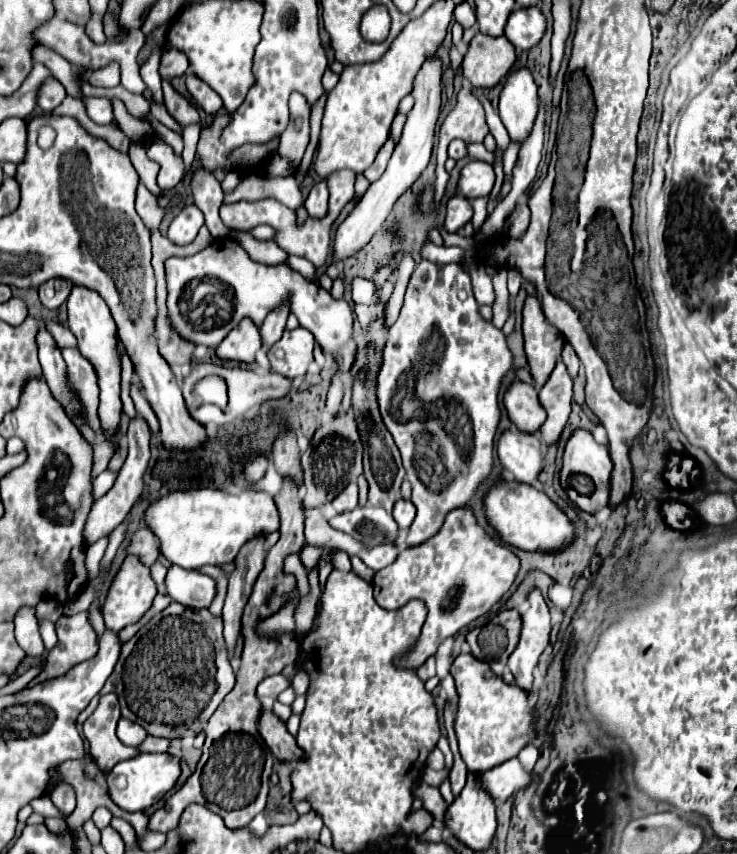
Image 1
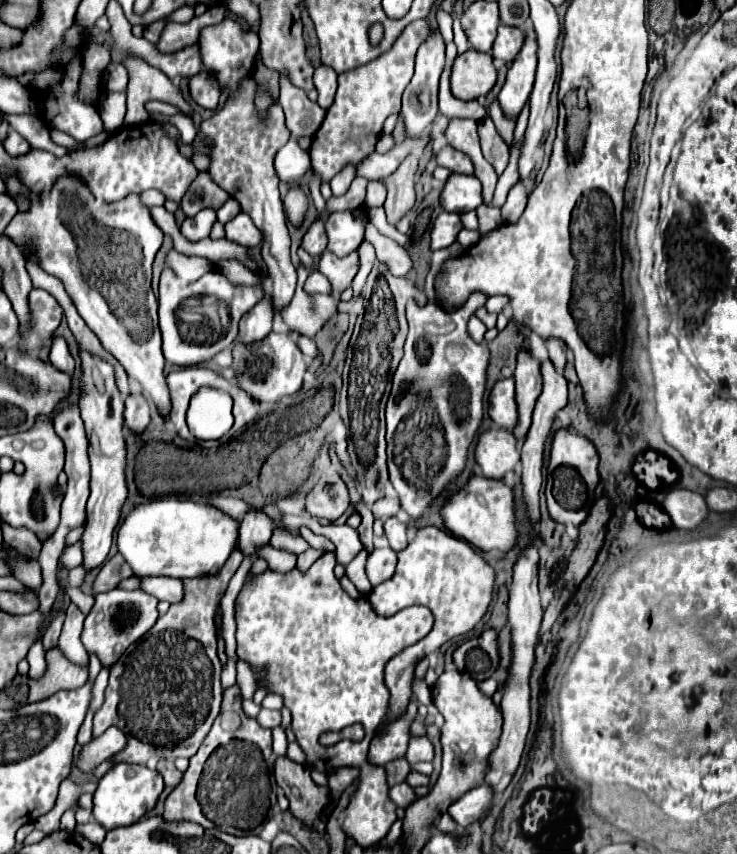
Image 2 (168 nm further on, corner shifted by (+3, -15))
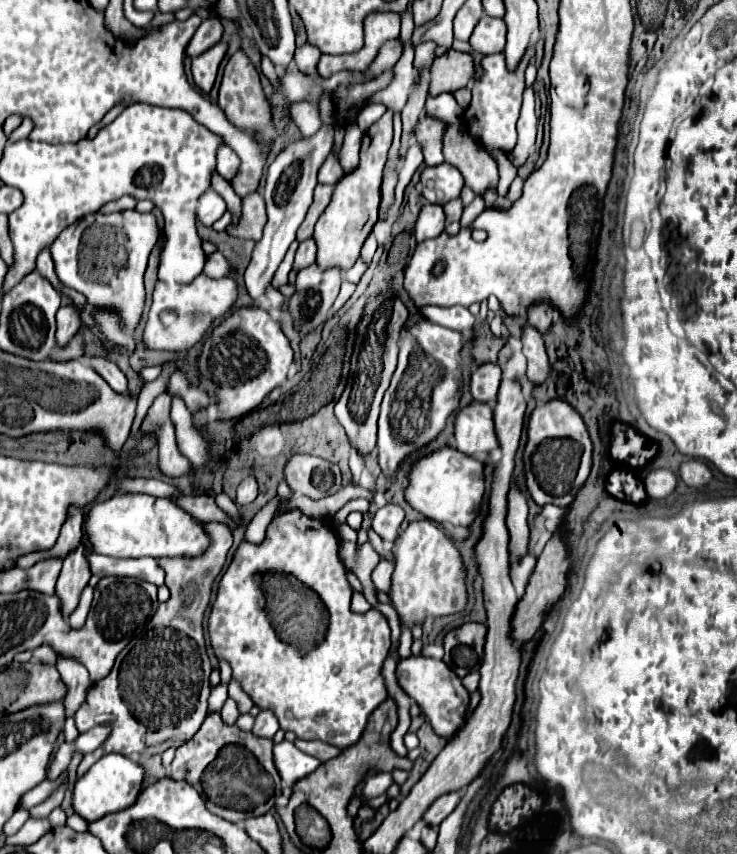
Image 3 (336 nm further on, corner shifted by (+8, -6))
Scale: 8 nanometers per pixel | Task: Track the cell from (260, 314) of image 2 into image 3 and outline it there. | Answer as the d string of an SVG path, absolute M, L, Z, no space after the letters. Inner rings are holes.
M322 126L314 136L300 138L300 140L288 144L276 156L276 160L270 164L268 176L266 176L266 188L264 188L268 224L264 228L262 240L256 242L250 266L244 274L246 288L252 296L252 300L258 300L260 296L264 296L264 290L272 282L272 276L274 276L276 268L280 266L288 246L296 240L296 230L302 224L308 206L312 204L312 194L314 194L316 184L318 184L318 180L316 180L318 170L332 150L332 140L334 140L334 128Z

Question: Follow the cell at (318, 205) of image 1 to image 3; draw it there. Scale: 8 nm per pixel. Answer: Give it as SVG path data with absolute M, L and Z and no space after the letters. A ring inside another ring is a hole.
M304 240L298 250L296 250L296 256L294 256L294 270L302 270L302 268L308 268L312 262L316 260L316 244L314 240Z

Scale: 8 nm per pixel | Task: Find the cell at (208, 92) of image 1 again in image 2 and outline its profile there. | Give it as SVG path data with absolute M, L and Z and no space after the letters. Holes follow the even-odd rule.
M197 73L195 77L191 77L189 91L191 91L193 101L197 105L201 105L203 109L211 109L211 111L217 109L219 91L217 91L217 87L213 87L213 83L209 83L209 79L205 79L205 73Z

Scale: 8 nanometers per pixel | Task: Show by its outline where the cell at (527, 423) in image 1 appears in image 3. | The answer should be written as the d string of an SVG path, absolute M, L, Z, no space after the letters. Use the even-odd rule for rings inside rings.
M480 364L470 376L470 392L478 402L496 400L502 370L498 364Z

